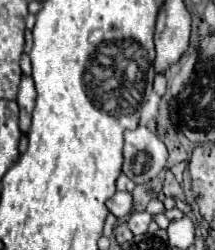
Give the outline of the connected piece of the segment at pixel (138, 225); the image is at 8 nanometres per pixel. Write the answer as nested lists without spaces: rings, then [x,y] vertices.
[[[133,212],[131,218],[127,220],[127,226],[133,234],[143,234],[143,232],[147,232],[147,226],[151,220],[153,220],[153,216],[149,212]]]

